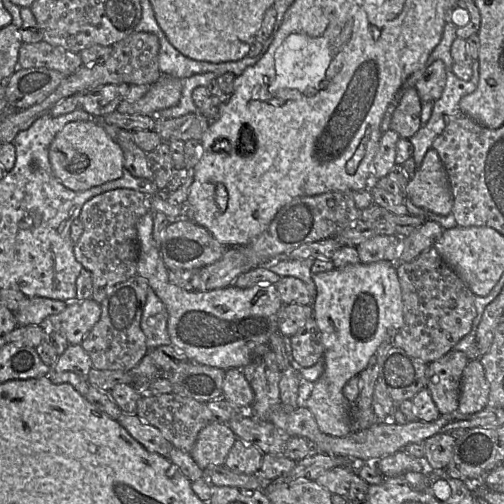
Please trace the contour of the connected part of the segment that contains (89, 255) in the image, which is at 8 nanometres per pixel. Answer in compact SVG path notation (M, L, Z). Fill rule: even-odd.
M127 188L110 190L89 199L82 207L83 233L74 244L74 255L92 275L92 299L102 303L109 291L137 274L139 241L137 221L149 210L148 196Z

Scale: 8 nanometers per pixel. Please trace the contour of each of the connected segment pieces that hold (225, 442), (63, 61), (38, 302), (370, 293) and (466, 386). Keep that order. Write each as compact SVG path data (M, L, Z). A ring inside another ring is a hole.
M209 423L199 432L190 455L202 470L225 465L236 440L237 436L228 423Z
M45 41L22 43L19 50L18 69L47 68L70 76L81 66L80 54L52 46Z
M47 297L28 298L25 303L14 312L18 326L45 325L47 318L65 309L67 302Z
M378 261L369 264L349 264L328 272L313 274L316 297L313 318L322 337L324 348L323 374L312 383L303 380L298 406L307 407L321 432L334 437L347 436L352 431L352 404L343 394L346 383L368 366L381 344L392 339L404 325L402 289L396 263Z
M470 360L462 375L458 411L462 414L480 412L488 406L490 385L480 360Z

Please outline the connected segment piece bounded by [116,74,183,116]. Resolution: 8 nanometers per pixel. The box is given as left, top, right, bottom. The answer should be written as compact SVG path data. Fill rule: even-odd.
M161 74L159 79L150 85L147 93L134 103L123 100L116 111L122 114L141 114L152 116L153 113L170 108L179 103L183 88L182 79Z

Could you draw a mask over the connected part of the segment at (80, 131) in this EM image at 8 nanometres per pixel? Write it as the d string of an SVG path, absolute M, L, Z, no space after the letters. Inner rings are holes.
M93 120L67 123L49 146L49 161L55 177L72 191L85 191L122 177L123 149Z

